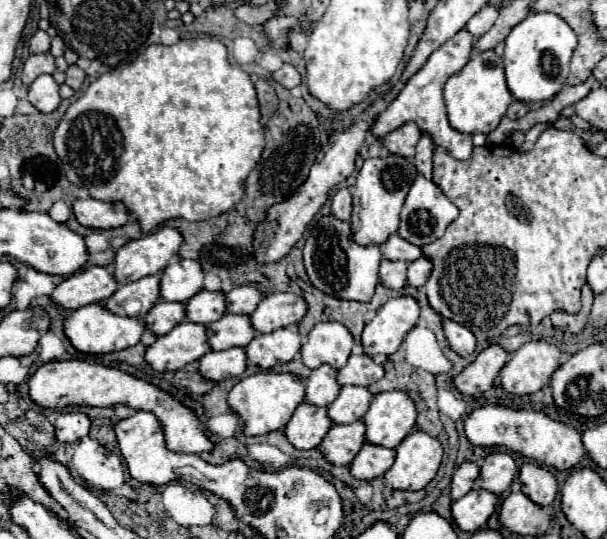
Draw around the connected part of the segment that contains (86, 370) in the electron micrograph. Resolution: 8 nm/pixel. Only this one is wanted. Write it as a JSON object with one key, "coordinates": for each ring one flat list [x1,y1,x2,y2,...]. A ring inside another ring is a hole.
{"coordinates":[[51,361,41,365,29,379,29,399,37,403,39,407,47,409,61,409,67,405,77,405,77,407,113,407,113,405,127,405,135,411,149,411,153,413,163,427,165,435,165,447,175,453,203,453,203,451,213,451,213,443,209,437,201,431,201,423,197,415,175,401,171,395,165,391,157,389,155,385,135,379,133,375,127,375,119,369,105,367,105,365,95,365,89,361]]}

